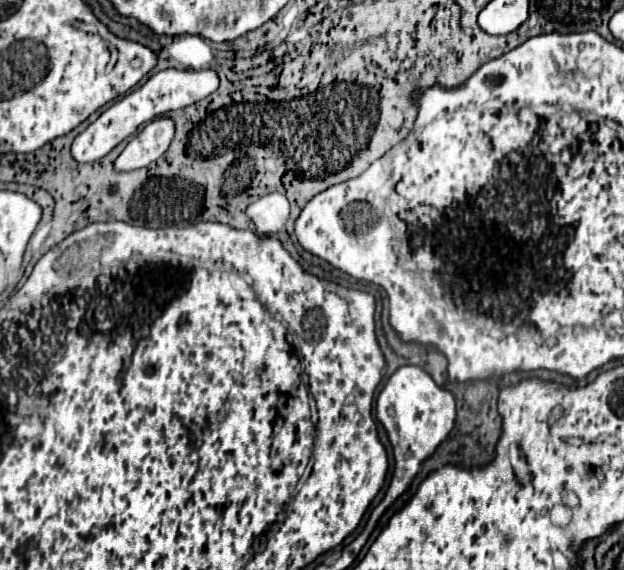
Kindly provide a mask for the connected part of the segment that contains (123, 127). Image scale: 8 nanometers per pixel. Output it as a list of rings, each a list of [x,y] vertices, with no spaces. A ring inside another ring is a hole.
[[[166,69],[152,75],[142,87],[128,93],[124,99],[116,101],[110,109],[106,109],[92,125],[88,125],[72,143],[72,157],[78,163],[92,163],[102,159],[106,153],[110,153],[120,141],[124,141],[128,135],[132,135],[142,123],[152,121],[154,117],[166,115],[168,111],[184,109],[188,105],[194,105],[196,101],[208,97],[214,93],[220,85],[218,73],[208,71],[178,71],[178,69]]]

